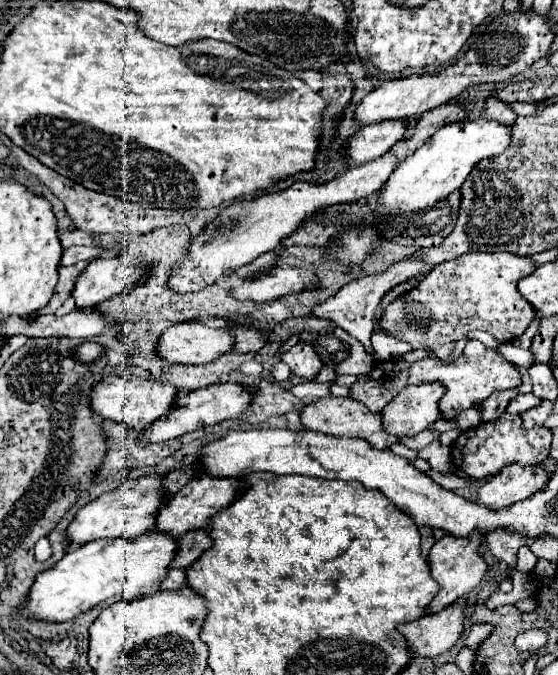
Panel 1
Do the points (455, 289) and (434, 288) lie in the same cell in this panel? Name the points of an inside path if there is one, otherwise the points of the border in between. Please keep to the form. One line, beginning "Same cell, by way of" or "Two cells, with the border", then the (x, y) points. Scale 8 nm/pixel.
Same cell, by way of (444, 291)

